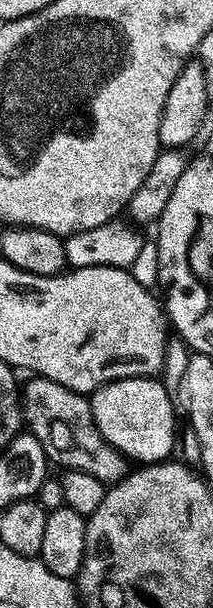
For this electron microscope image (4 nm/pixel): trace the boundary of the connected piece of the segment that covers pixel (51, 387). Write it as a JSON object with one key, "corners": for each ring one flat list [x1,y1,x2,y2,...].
{"corners":[[37,376,29,380,31,382,27,386,25,383,20,390,22,416,29,433,40,440,47,459,66,470,88,472,88,476,96,476,96,480,107,484,119,482,127,473,127,459,102,438,92,416,89,397,64,388,64,384,56,384,56,380]]}

